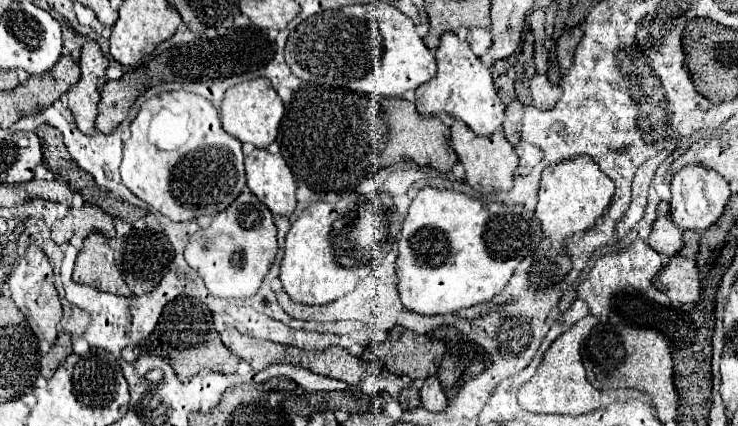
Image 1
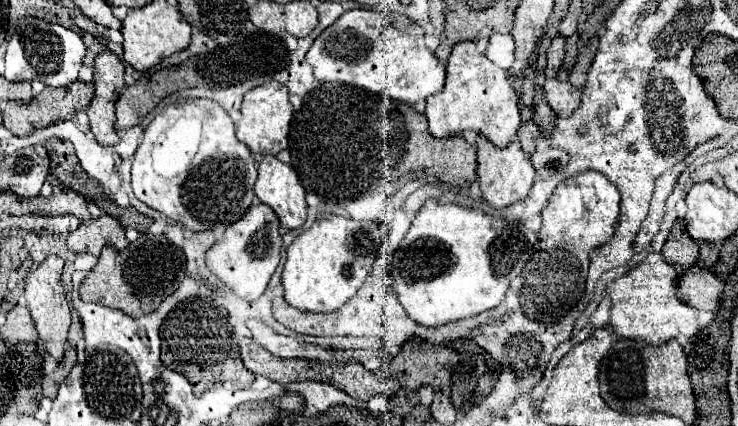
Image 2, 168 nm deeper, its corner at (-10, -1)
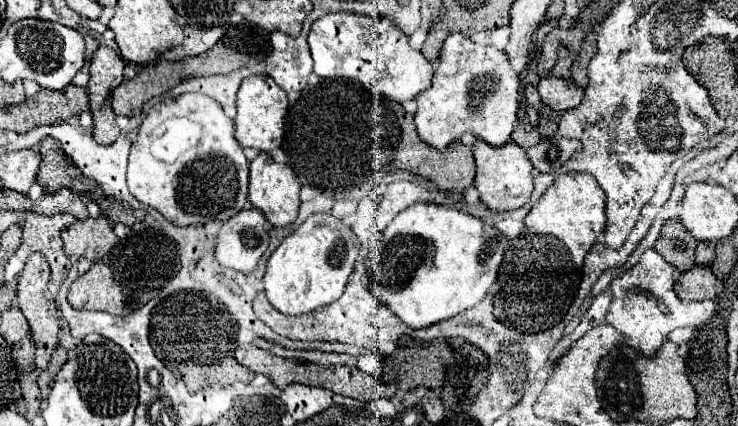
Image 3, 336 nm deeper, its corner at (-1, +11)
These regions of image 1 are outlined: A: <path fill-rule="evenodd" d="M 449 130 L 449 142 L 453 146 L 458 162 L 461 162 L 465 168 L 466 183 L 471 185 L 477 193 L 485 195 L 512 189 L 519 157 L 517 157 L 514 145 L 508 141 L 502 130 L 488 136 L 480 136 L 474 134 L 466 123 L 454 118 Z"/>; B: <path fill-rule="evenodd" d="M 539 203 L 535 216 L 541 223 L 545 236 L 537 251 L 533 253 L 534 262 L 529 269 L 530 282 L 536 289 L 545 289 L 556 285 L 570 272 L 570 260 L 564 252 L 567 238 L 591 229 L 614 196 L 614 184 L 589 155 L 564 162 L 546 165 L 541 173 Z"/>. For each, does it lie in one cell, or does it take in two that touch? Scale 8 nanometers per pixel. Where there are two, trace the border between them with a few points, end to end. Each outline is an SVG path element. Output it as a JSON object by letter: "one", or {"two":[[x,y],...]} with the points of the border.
{"A":"one","B":"one"}

